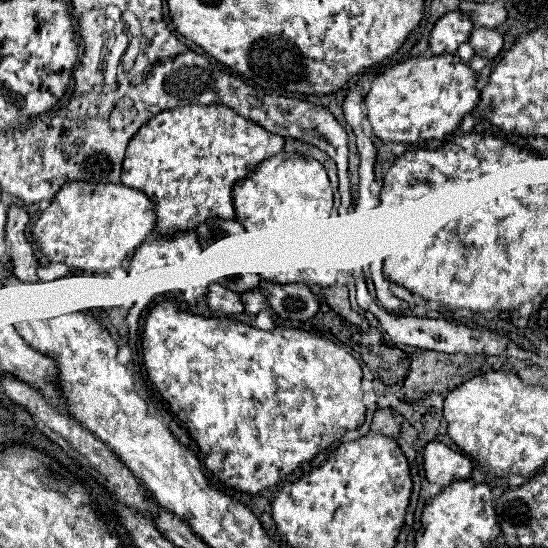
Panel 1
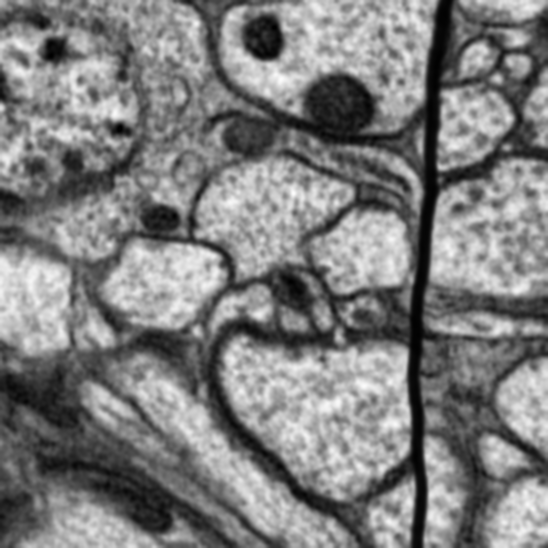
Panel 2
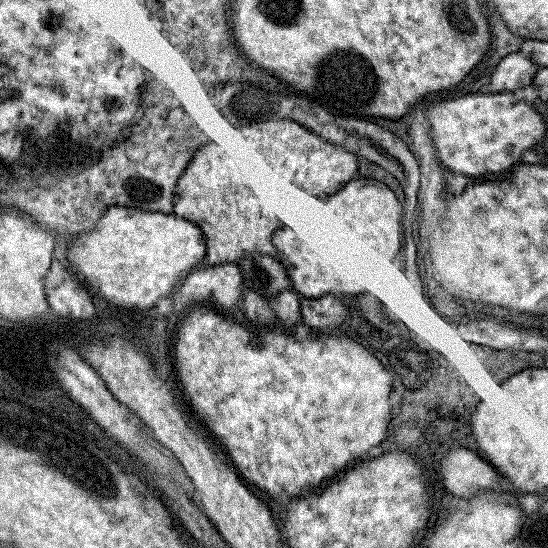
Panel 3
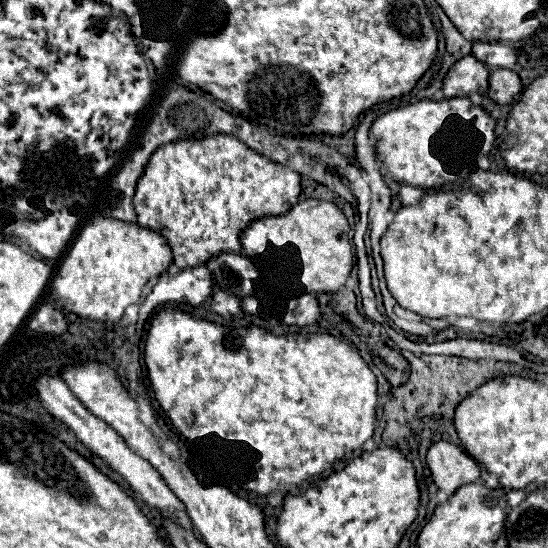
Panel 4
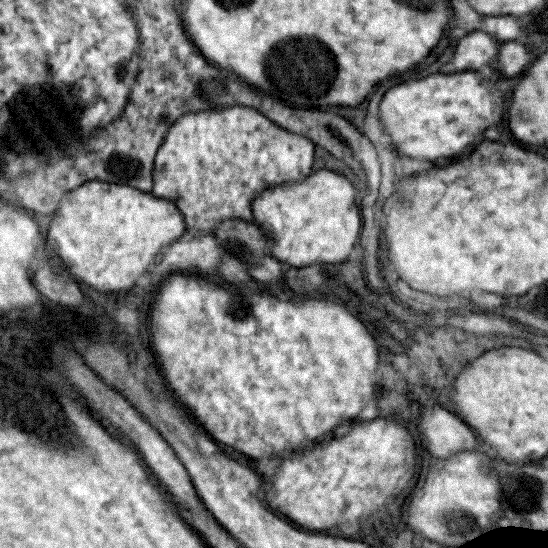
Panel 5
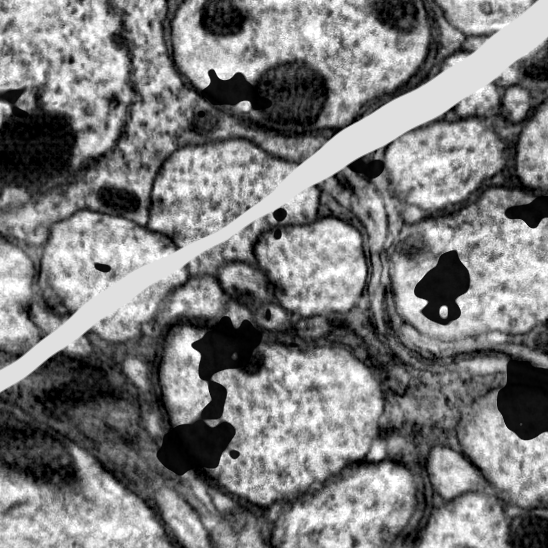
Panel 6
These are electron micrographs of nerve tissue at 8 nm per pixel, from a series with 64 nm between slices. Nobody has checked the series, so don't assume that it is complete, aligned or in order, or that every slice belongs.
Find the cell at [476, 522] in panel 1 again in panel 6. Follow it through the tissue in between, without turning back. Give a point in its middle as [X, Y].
[466, 543]

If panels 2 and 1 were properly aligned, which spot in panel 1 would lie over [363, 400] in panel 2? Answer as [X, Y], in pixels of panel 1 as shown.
[281, 386]

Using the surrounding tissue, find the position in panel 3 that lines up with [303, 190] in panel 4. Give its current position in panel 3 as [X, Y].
[357, 169]

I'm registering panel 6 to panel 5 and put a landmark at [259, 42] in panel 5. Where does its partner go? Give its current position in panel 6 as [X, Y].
[250, 71]

